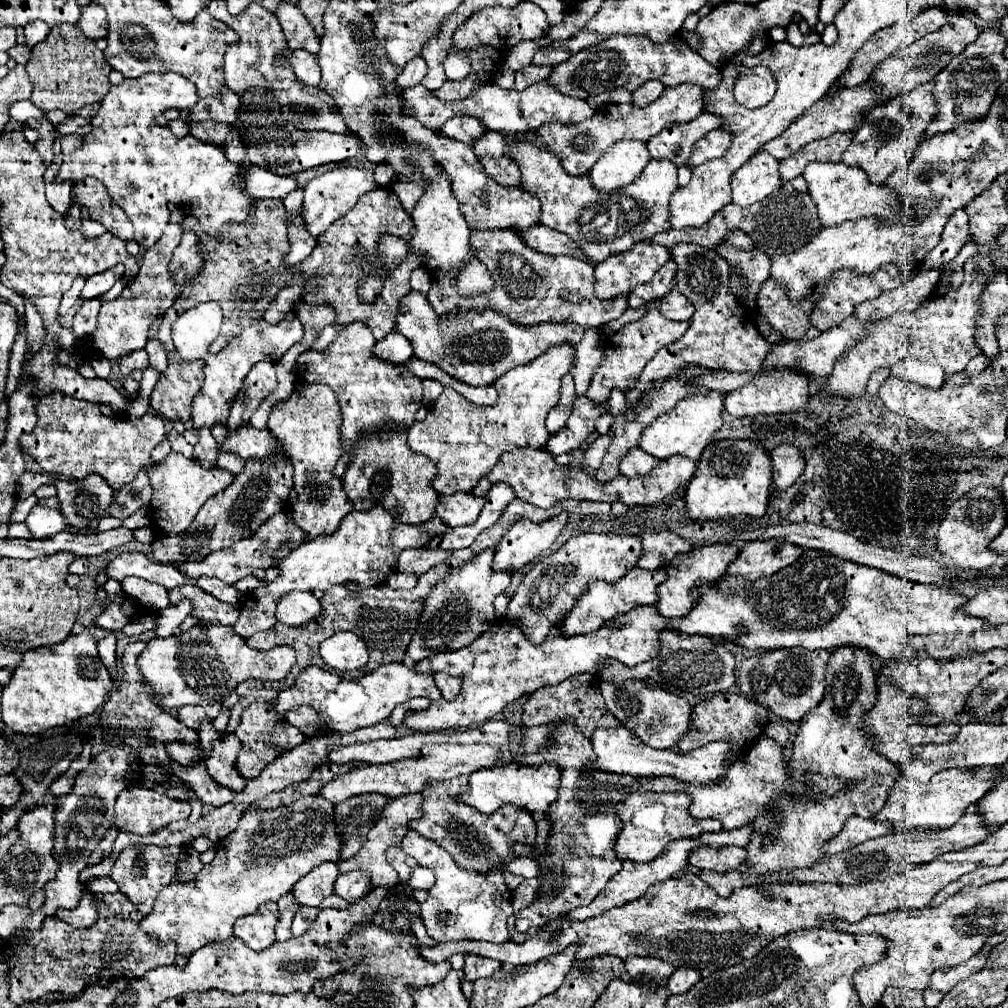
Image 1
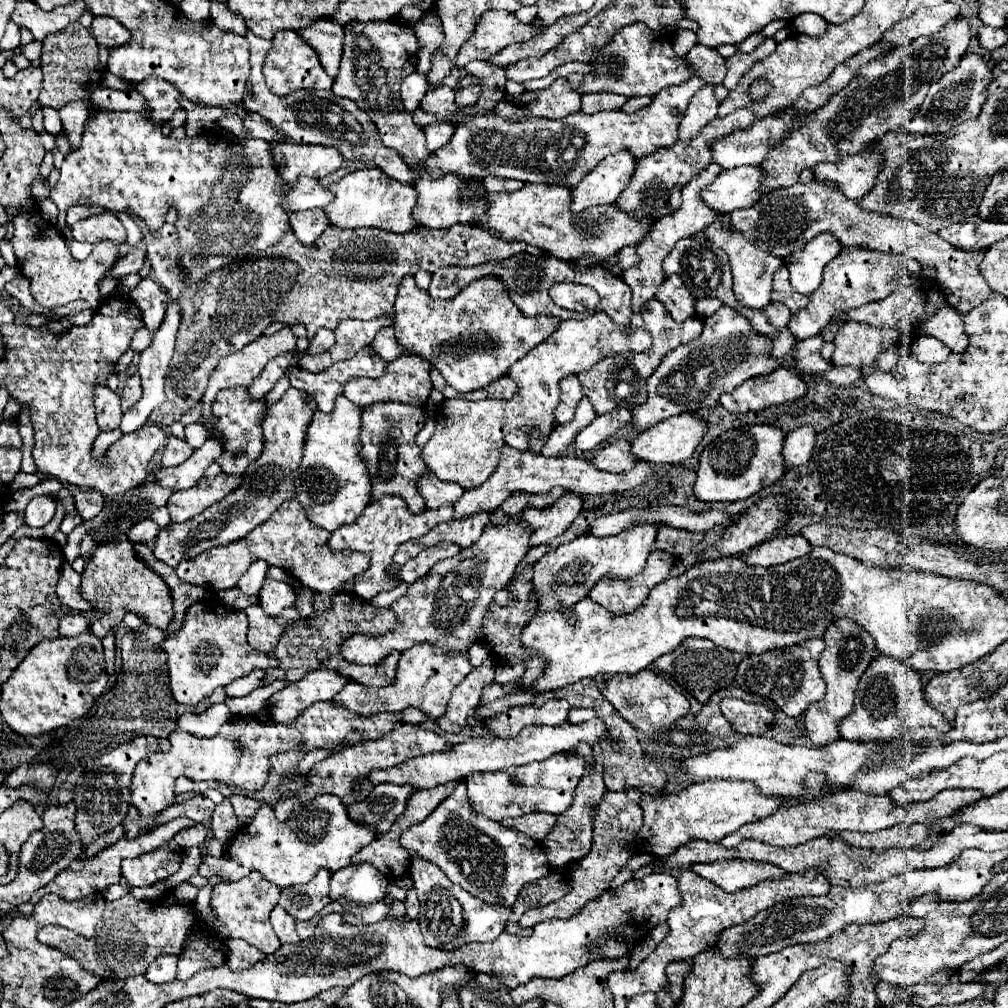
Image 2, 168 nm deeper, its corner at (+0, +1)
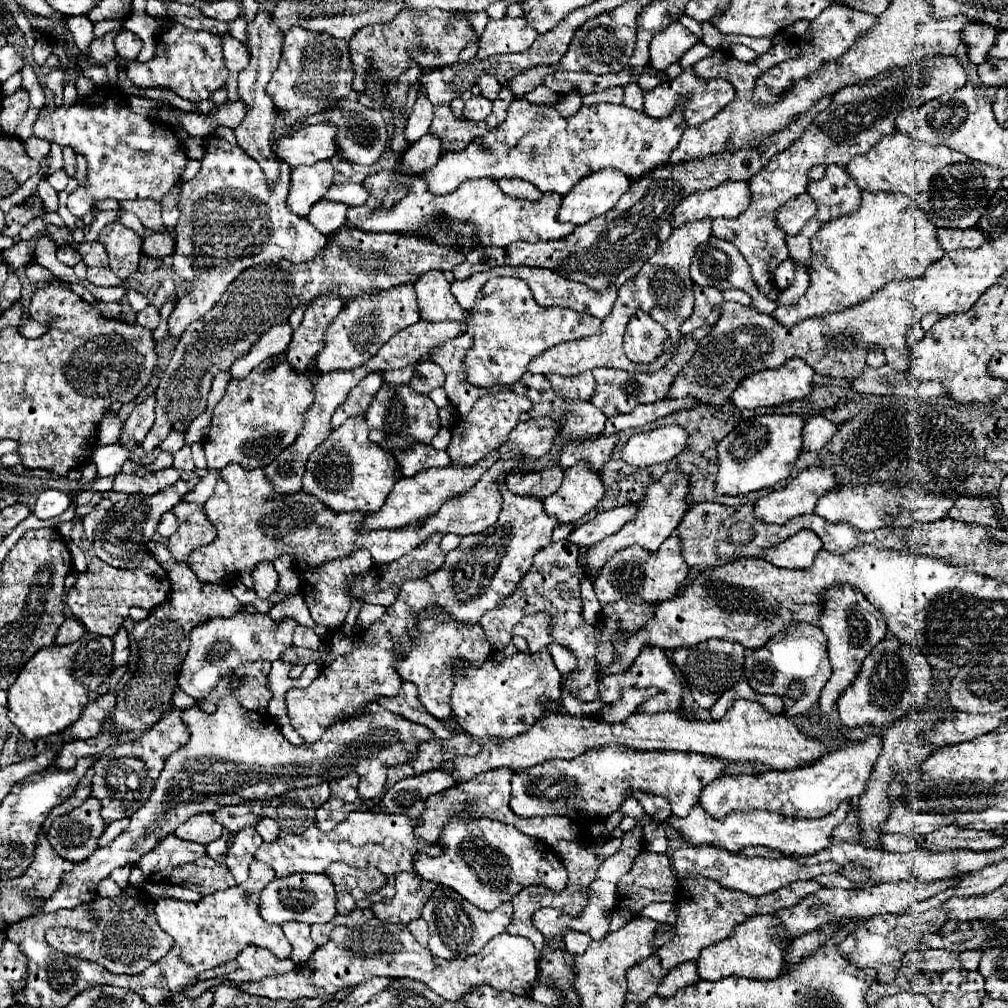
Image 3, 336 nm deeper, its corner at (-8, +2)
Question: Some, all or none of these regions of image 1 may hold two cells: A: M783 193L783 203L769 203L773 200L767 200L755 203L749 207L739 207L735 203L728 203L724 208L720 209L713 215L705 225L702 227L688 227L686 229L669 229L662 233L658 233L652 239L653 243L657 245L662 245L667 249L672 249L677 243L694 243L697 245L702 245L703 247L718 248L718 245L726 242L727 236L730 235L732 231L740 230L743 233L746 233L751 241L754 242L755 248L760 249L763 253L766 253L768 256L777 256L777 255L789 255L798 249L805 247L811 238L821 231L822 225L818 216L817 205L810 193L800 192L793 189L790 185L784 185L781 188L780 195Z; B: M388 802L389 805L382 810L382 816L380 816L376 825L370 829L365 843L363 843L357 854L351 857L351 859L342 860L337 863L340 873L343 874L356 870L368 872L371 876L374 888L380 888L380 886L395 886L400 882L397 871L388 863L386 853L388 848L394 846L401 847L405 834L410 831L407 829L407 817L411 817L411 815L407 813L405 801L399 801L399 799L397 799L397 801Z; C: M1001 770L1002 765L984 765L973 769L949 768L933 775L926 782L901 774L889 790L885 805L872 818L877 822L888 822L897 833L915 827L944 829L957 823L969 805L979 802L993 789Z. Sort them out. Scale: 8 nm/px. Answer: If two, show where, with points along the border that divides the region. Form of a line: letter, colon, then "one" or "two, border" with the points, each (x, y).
A: one
B: one
C: one

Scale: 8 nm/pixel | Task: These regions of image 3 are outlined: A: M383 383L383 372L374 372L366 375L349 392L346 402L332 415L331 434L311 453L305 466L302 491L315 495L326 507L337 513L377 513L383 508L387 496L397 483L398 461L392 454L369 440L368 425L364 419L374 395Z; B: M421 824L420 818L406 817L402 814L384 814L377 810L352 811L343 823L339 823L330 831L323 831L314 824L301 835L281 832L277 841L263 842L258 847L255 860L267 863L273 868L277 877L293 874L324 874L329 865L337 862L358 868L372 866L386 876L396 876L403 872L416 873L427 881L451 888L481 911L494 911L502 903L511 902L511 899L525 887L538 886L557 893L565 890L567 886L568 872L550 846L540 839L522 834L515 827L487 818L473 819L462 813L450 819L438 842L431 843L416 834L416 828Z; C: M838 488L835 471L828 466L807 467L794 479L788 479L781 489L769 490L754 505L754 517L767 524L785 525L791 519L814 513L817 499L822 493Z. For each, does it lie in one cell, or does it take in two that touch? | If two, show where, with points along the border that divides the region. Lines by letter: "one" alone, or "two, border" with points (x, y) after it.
A: two, border (363, 416), (349, 417), (332, 430)
B: two, border (438, 842), (441, 852), (436, 856), (422, 852), (414, 858), (416, 872)
C: one

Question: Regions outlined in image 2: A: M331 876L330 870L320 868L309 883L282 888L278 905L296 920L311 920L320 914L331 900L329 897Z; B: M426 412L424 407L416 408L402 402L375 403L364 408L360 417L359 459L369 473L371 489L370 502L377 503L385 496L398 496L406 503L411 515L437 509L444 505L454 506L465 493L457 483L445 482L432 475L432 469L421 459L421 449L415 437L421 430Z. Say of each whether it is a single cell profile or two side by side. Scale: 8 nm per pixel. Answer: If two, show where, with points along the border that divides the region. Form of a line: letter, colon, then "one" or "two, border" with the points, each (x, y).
A: one
B: two, border (430, 474), (425, 475), (418, 485), (428, 508)

